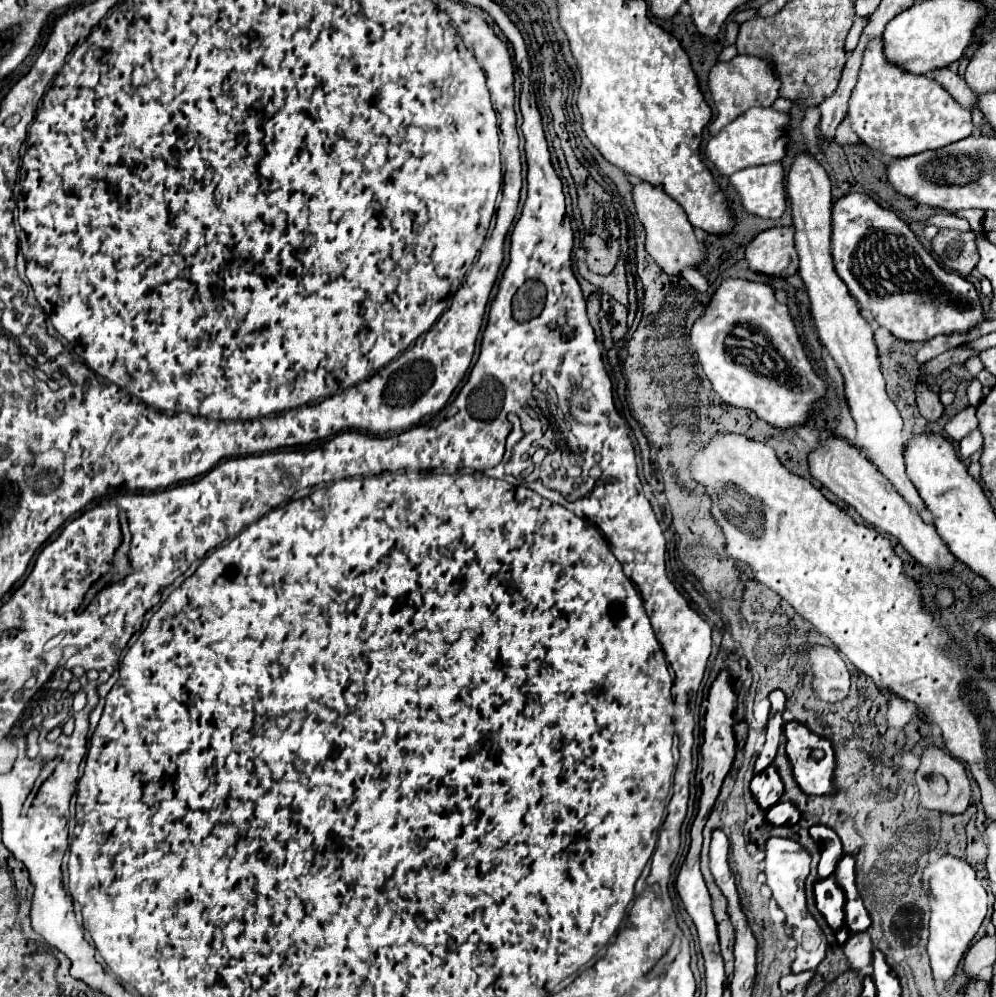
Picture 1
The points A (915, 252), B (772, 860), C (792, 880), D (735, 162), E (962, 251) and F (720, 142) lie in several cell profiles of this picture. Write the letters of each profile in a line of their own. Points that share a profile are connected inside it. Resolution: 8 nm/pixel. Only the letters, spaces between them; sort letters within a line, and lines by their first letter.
A
B C
D F
E

